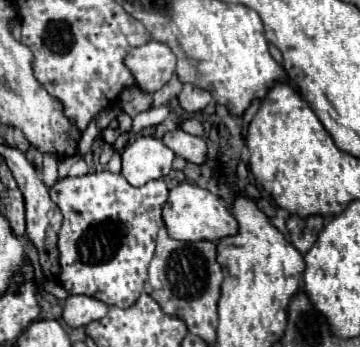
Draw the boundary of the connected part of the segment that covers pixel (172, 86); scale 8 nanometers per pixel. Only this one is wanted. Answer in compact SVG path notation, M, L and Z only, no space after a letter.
M174 75L160 91L156 91L154 95L152 95L152 101L154 101L154 107L160 107L160 105L164 105L164 103L168 103L168 101L172 101L178 93L182 91L182 83L178 81L178 77Z

